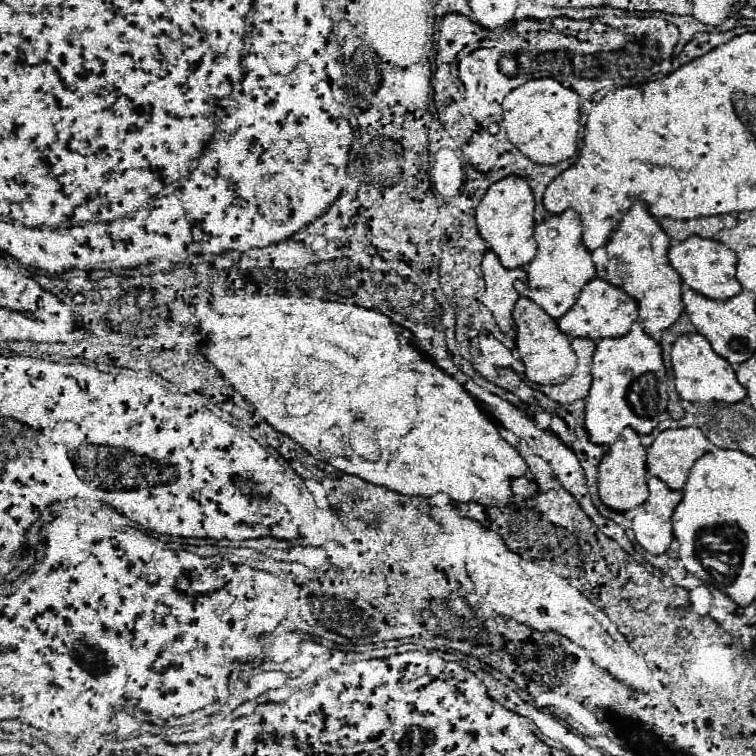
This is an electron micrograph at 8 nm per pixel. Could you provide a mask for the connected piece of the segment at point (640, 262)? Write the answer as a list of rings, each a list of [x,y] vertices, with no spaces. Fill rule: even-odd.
[[[643,203],[633,205],[625,213],[621,225],[607,245],[611,263],[607,267],[605,279],[629,293],[639,303],[639,323],[643,325],[643,331],[647,335],[669,329],[683,313],[681,277],[669,265],[667,249],[669,237],[663,233],[663,229],[655,221],[655,217],[651,217],[649,209]]]

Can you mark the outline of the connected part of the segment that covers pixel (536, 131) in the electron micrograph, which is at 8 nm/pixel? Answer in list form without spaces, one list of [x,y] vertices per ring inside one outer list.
[[[543,77],[513,89],[503,103],[503,125],[507,141],[519,149],[529,161],[539,165],[555,165],[577,153],[577,121],[581,99],[575,91],[565,89],[559,81]]]

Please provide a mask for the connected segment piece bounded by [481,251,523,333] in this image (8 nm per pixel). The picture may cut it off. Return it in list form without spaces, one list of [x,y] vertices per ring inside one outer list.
[[[487,251],[481,265],[483,265],[483,273],[485,273],[485,283],[487,283],[487,289],[481,297],[481,303],[495,317],[499,331],[509,333],[513,329],[511,311],[519,299],[519,293],[515,291],[513,283],[517,279],[521,279],[523,273],[519,269],[515,269],[515,271],[505,269],[499,263],[497,255],[491,251]]]

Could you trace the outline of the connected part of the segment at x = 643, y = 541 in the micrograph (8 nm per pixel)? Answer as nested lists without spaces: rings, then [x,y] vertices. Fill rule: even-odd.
[[[647,479],[649,499],[633,509],[631,531],[635,541],[653,555],[665,553],[673,541],[671,533],[671,513],[681,501],[681,491],[669,489],[661,479]]]

